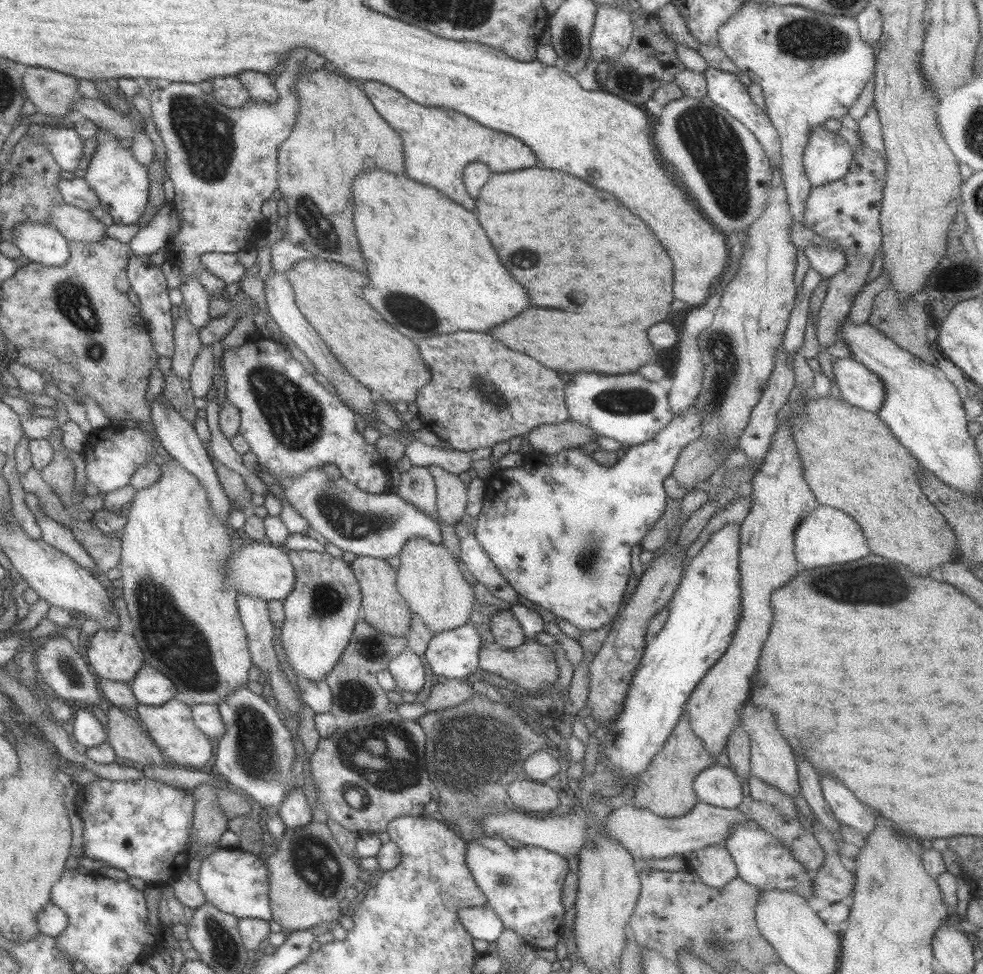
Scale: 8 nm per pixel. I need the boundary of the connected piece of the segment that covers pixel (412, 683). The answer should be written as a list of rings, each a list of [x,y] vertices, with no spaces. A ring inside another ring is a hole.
[[[405,649],[389,662],[390,673],[396,686],[403,691],[419,693],[426,684],[426,674],[420,657],[412,650]]]

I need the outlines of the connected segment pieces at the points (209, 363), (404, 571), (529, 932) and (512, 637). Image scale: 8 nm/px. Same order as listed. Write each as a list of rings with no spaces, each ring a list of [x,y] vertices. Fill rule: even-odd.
[[[204,345],[196,355],[191,366],[188,381],[195,397],[206,398],[206,394],[212,389],[212,378],[216,372],[214,352],[210,346]]]
[[[410,537],[406,544],[403,544],[399,552],[401,565],[397,570],[396,586],[401,595],[408,601],[411,613],[418,614],[420,620],[428,626],[428,630],[433,634],[454,630],[458,626],[464,626],[469,623],[472,609],[476,606],[474,592],[470,584],[464,580],[464,573],[460,565],[454,560],[449,550],[442,544],[434,544],[422,537]]]
[[[486,836],[467,841],[465,855],[467,867],[487,898],[486,904],[496,911],[505,928],[517,932],[533,947],[555,948],[565,920],[562,890],[571,871],[567,859],[538,846],[514,849],[501,838]]]
[[[498,609],[488,625],[491,627],[495,643],[504,649],[512,650],[528,640],[511,609]]]

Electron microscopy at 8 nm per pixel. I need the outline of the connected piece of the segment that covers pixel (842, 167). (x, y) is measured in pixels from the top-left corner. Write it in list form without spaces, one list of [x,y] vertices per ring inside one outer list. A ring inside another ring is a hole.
[[[814,126],[814,152],[804,152],[803,166],[812,187],[840,180],[850,169],[854,156],[850,144],[837,131]]]

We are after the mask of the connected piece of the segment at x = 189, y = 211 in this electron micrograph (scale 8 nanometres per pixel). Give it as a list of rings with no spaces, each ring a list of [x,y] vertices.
[[[296,47],[285,62],[288,66],[282,66],[275,78],[279,99],[273,103],[254,99],[240,108],[228,108],[220,104],[213,94],[202,91],[199,84],[187,82],[164,83],[160,90],[151,91],[148,95],[152,118],[166,147],[166,171],[176,193],[174,208],[181,218],[180,232],[166,246],[169,257],[180,268],[182,281],[196,278],[210,296],[220,296],[227,284],[203,270],[200,256],[207,252],[237,253],[253,247],[255,240],[266,239],[270,223],[262,214],[262,206],[270,198],[278,196],[278,150],[292,134],[299,109],[294,72],[302,67],[310,71],[322,68],[327,60],[311,48]]]

